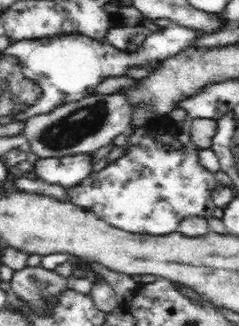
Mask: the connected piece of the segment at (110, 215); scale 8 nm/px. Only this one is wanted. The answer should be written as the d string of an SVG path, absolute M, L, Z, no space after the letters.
M154 125L149 131L148 127L135 129L133 135L127 137L128 145L120 158L92 173L80 184L65 188L69 203L136 234L170 234L178 231L179 223L186 217L211 217L216 209L211 191L219 185L214 174L199 164L199 148L188 139L186 129L178 134L179 140L183 141L179 149L163 141L158 132Z

